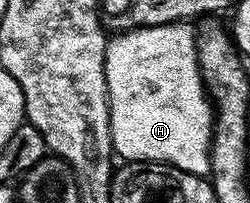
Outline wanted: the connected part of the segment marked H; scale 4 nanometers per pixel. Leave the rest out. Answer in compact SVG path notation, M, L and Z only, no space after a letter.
M188 23L133 28L130 32L116 33L105 45L105 81L109 91L113 150L122 161L170 164L196 176L209 176L209 145L213 139L215 109L205 90L205 81L201 79L195 32Z

